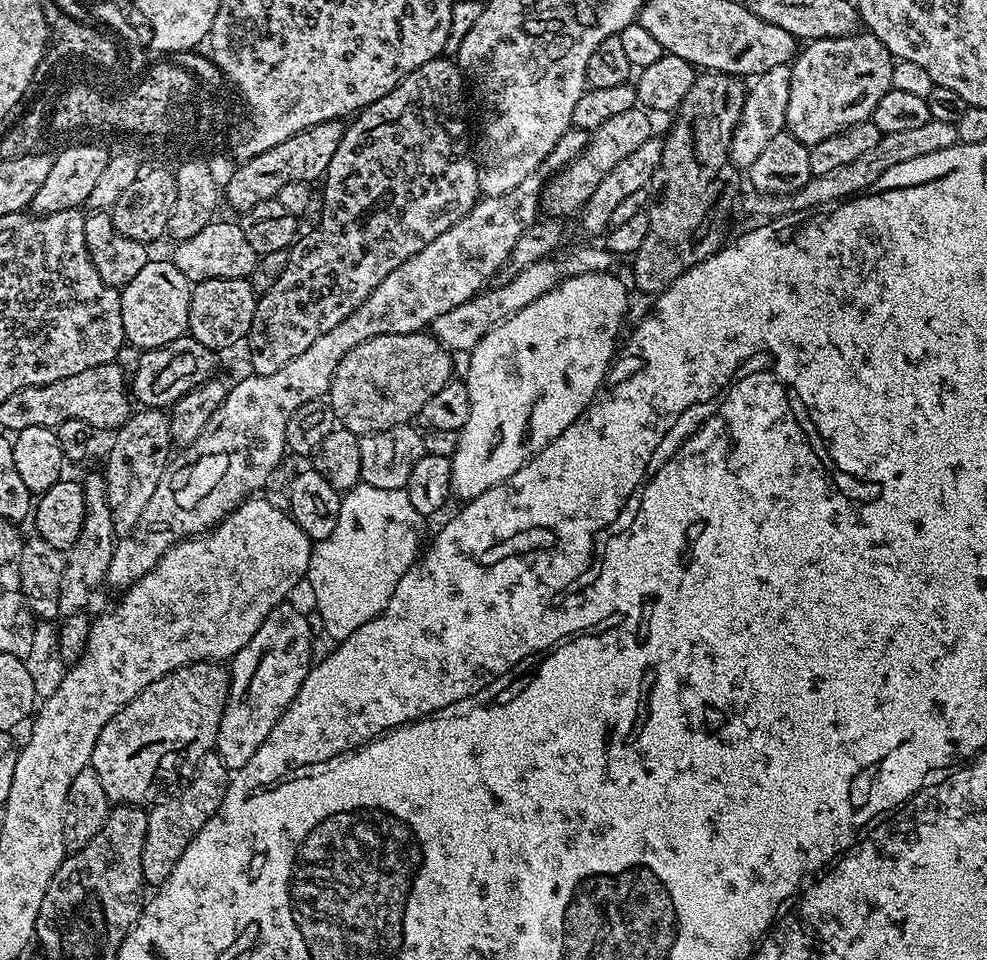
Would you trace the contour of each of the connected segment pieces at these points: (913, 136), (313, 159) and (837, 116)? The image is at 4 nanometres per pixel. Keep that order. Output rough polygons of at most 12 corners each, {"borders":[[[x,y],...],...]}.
{"borders":[[[934,119],[883,134],[854,162],[785,196],[753,195],[756,218],[784,218],[868,191],[890,166],[957,143]],[[340,120],[318,122],[237,163],[226,200],[237,213],[323,177]],[[867,30],[805,43],[786,130],[811,146],[869,119],[894,58]]]}

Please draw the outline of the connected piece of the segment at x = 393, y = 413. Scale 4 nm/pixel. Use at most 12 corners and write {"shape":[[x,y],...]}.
{"shape":[[421,330],[354,346],[328,387],[339,427],[419,417],[453,379]]}

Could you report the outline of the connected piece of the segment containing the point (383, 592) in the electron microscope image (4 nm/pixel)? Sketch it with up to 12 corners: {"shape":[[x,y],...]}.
{"shape":[[361,482],[313,543],[332,642],[388,605],[421,555],[405,489]]}

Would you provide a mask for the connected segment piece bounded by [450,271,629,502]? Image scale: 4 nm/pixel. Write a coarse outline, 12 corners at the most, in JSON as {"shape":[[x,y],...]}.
{"shape":[[567,277],[469,359],[452,491],[498,486],[595,400],[629,285]]}

